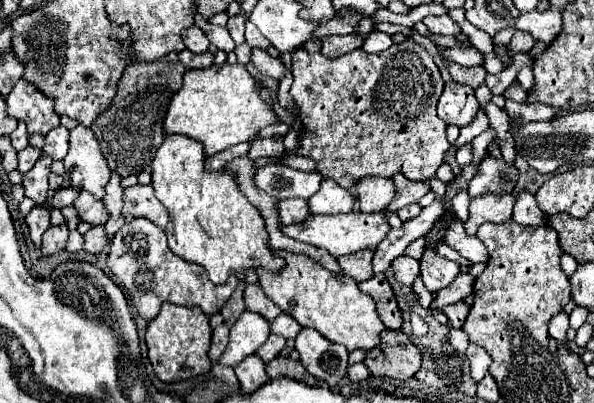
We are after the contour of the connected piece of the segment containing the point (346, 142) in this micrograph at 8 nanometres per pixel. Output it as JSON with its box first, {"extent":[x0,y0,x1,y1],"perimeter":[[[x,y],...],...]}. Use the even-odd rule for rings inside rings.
{"extent":[291,39,449,189],"perimeter":[[[413,39],[393,43],[381,53],[365,53],[363,49],[355,49],[337,59],[297,49],[293,53],[291,71],[295,79],[291,85],[291,97],[301,107],[303,123],[297,155],[317,161],[317,169],[323,177],[337,181],[345,189],[353,189],[355,183],[367,175],[389,179],[397,171],[413,181],[429,181],[443,163],[443,155],[449,149],[445,135],[447,125],[435,111],[439,95],[443,93],[443,79],[431,55]]]}

